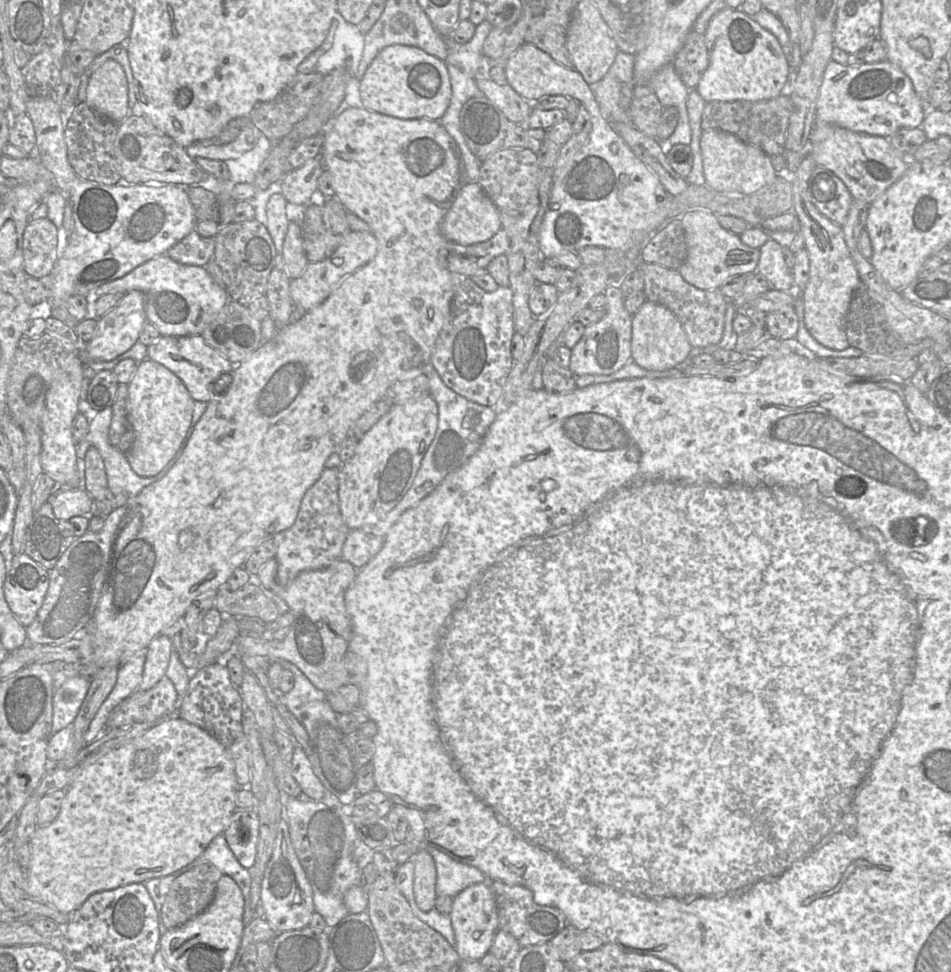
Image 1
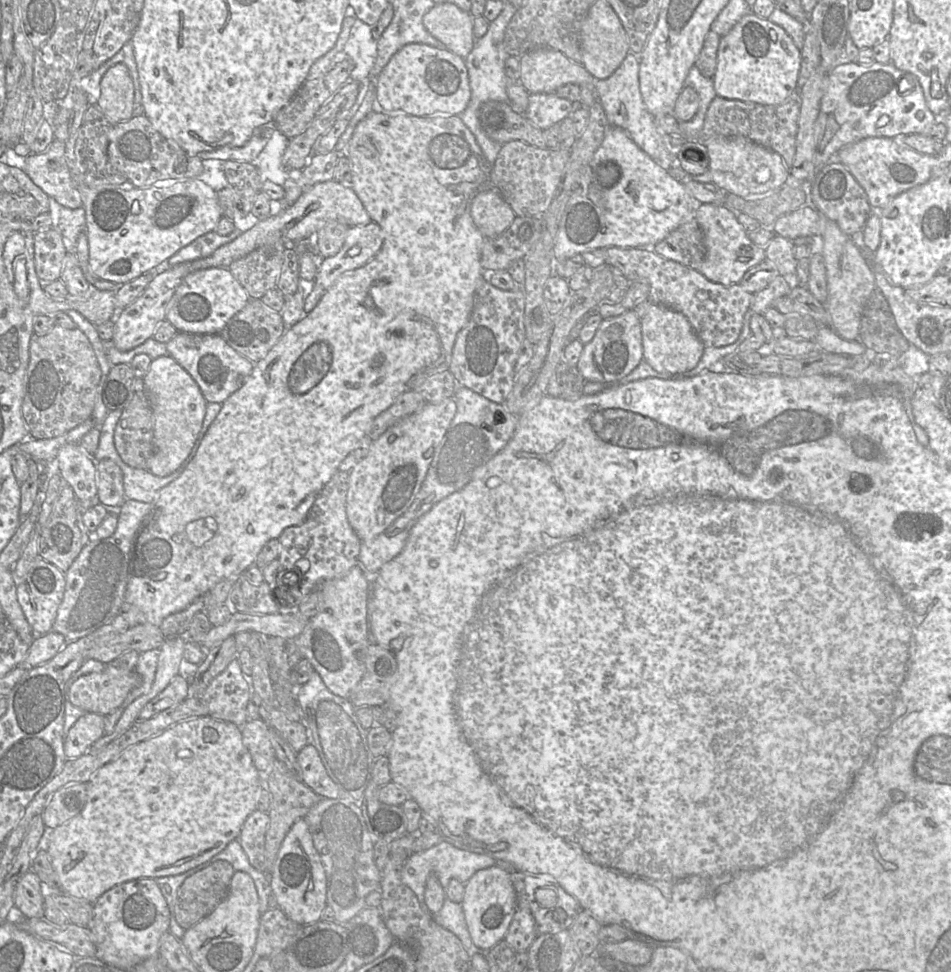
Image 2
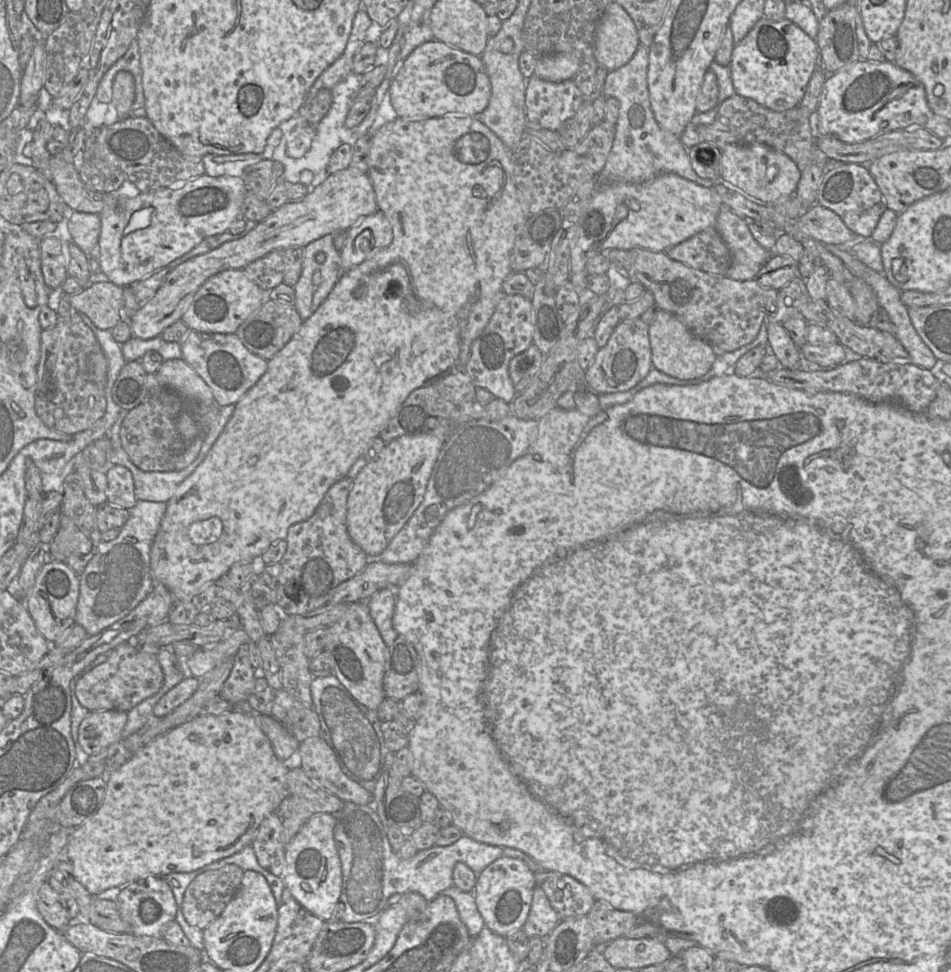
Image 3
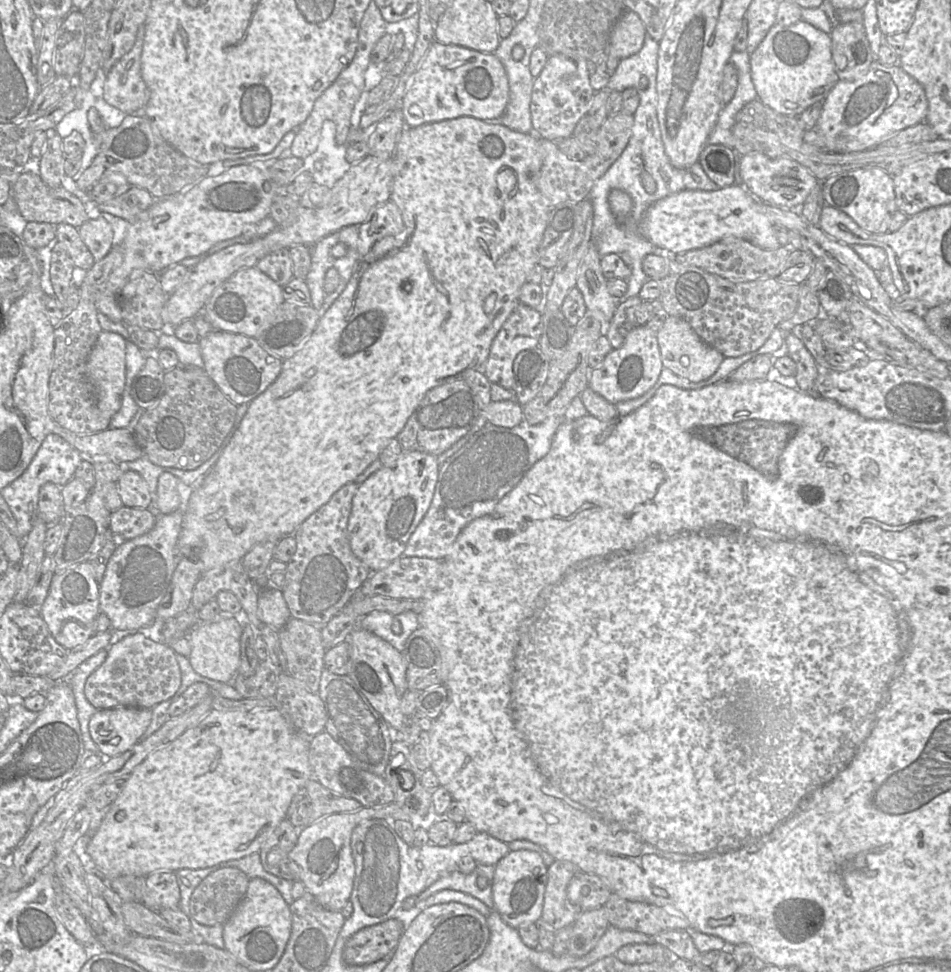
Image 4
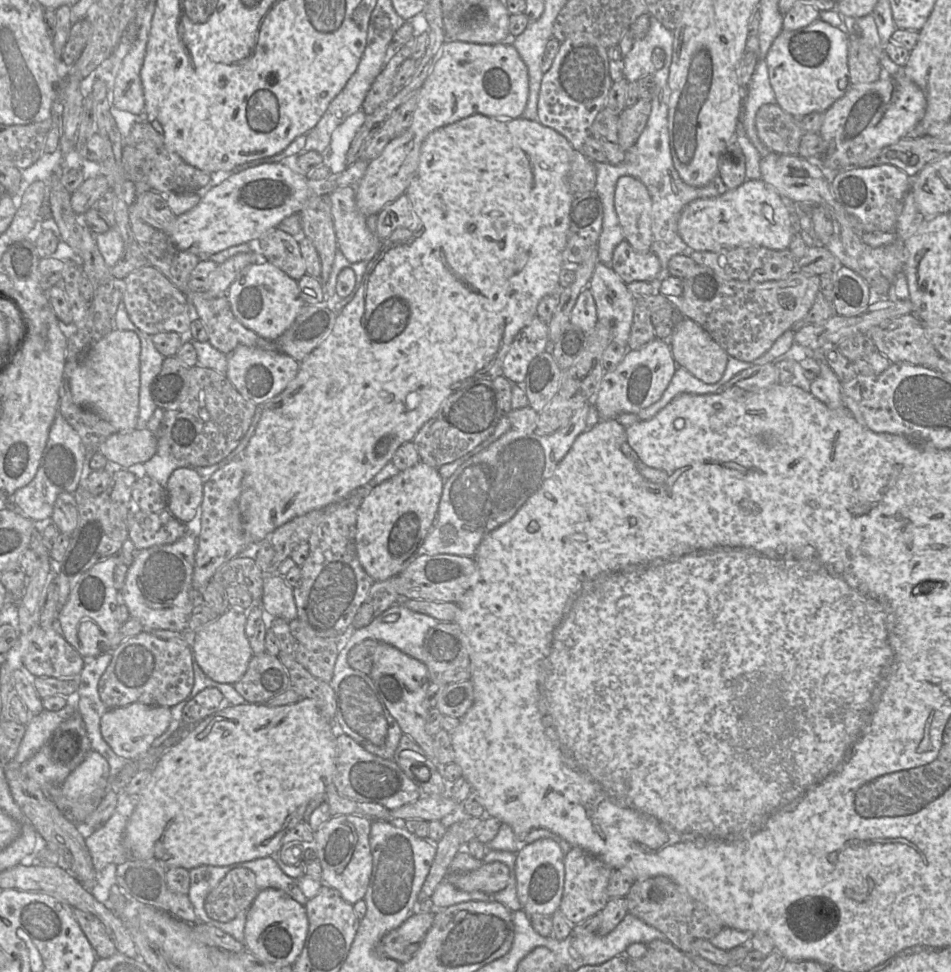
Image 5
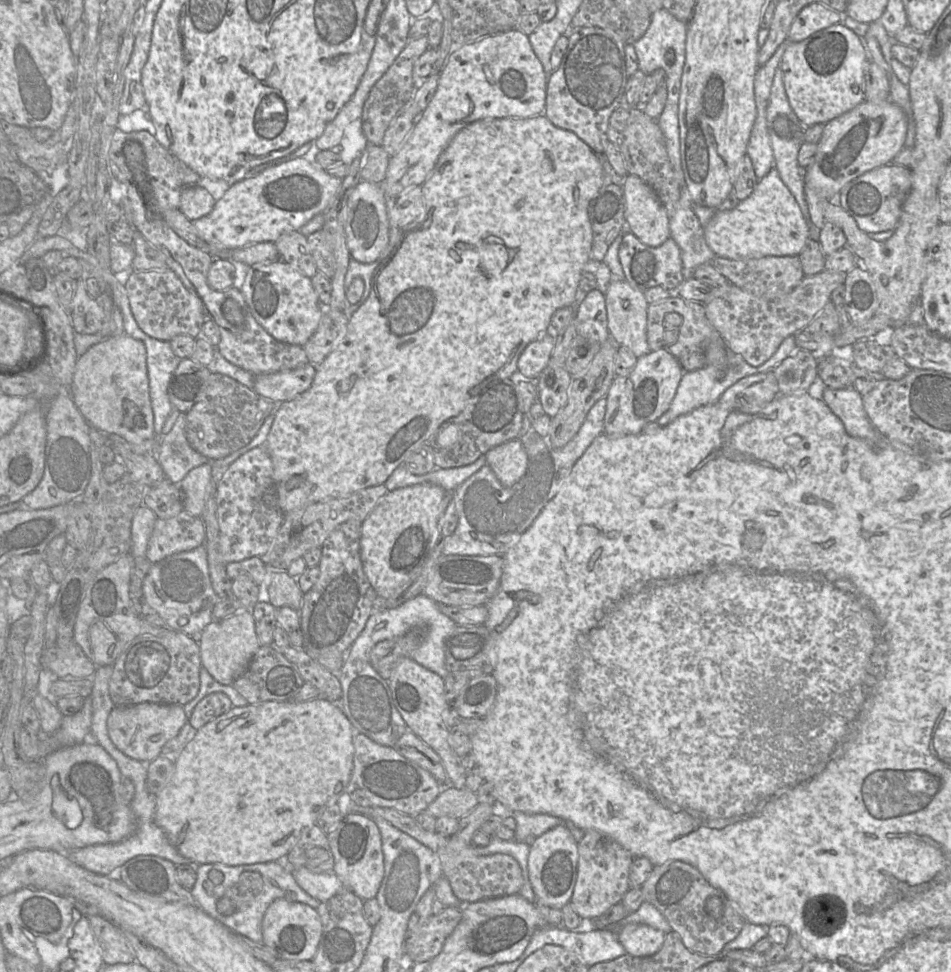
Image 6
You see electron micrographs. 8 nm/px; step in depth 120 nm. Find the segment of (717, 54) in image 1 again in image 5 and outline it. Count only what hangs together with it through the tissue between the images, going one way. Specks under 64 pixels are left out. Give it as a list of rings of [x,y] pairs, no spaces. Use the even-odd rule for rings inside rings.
[[[817,19],[798,30],[783,29],[773,41],[765,56],[776,104],[796,118],[801,118],[812,112],[824,113],[845,94],[851,85],[848,79],[848,43],[849,35],[847,33],[821,19]]]

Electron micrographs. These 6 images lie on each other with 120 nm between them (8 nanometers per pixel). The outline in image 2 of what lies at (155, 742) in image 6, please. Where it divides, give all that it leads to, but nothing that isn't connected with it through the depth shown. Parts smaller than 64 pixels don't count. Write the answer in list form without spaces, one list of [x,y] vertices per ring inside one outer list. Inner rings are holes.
[[[85,713],[69,729],[64,740],[64,753],[67,759],[85,754],[91,746],[105,735],[105,715]]]

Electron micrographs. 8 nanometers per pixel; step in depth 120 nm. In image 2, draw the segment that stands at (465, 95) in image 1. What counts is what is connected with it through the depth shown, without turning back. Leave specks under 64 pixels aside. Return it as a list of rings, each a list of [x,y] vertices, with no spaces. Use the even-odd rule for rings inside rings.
[[[505,2],[502,12],[495,20],[489,22],[489,27],[486,34],[480,39],[476,40],[472,51],[464,58],[464,62],[468,71],[471,99],[467,108],[458,116],[475,135],[476,141],[482,149],[482,152],[489,165],[493,165],[503,145],[487,137],[477,118],[477,111],[480,105],[487,101],[508,103],[508,78],[505,75],[504,66],[505,61],[510,56],[505,50],[504,37],[506,28],[516,11],[516,7],[514,7],[511,3]]]

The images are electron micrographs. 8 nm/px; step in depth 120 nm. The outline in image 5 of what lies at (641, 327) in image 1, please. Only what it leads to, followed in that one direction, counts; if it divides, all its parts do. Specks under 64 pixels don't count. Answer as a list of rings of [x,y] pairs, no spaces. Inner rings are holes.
[[[681,318],[668,340],[672,356],[678,367],[689,371],[706,384],[718,382],[726,369],[729,355],[699,324],[689,318]]]

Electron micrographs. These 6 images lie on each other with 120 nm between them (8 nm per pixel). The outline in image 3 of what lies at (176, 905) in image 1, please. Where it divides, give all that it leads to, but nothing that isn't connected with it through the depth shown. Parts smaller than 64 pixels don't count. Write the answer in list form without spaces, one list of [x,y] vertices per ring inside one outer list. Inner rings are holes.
[[[227,864],[196,876],[187,886],[182,901],[188,923],[203,930],[213,922],[240,889],[243,873],[241,867]]]

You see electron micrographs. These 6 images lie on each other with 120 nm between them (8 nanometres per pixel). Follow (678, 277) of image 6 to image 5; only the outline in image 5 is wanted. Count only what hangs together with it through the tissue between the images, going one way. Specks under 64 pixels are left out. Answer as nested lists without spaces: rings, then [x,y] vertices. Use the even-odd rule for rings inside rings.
[[[626,240],[615,247],[610,267],[625,284],[652,282],[660,277],[661,272],[660,261],[654,253],[638,253]]]

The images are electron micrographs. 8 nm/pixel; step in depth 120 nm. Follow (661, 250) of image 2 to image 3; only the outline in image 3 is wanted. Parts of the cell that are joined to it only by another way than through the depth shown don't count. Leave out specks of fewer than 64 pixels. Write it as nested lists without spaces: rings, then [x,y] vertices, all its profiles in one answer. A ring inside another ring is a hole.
[[[709,227],[667,249],[665,254],[694,269],[725,276],[731,265],[730,251],[714,227]]]

